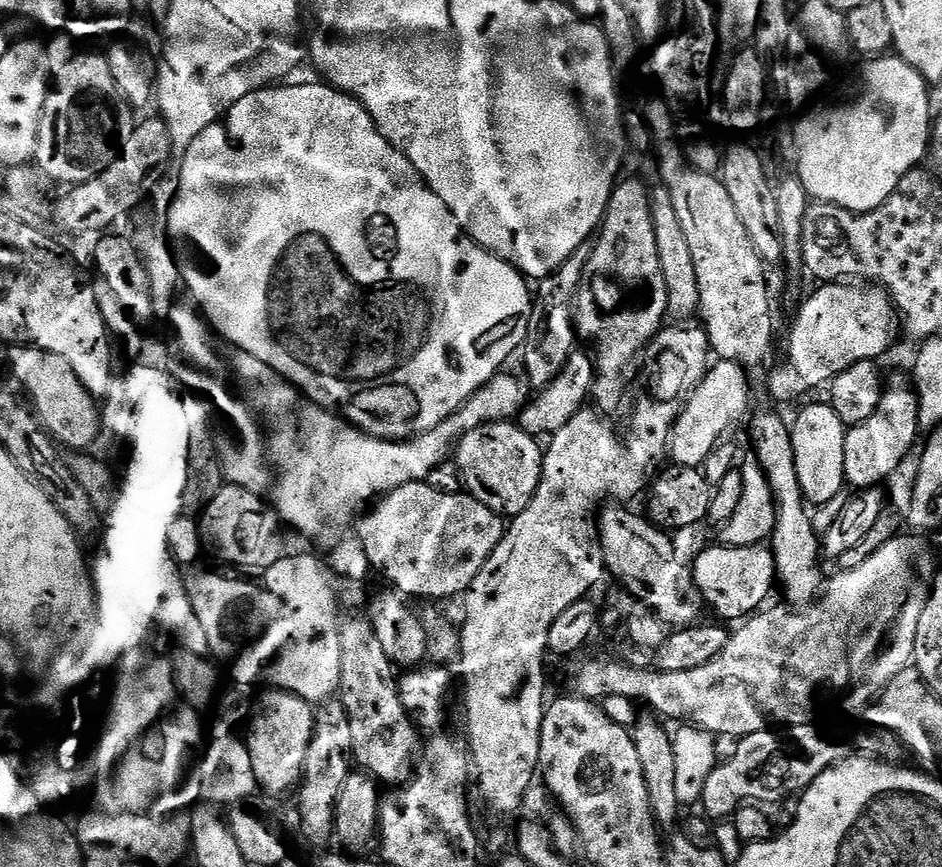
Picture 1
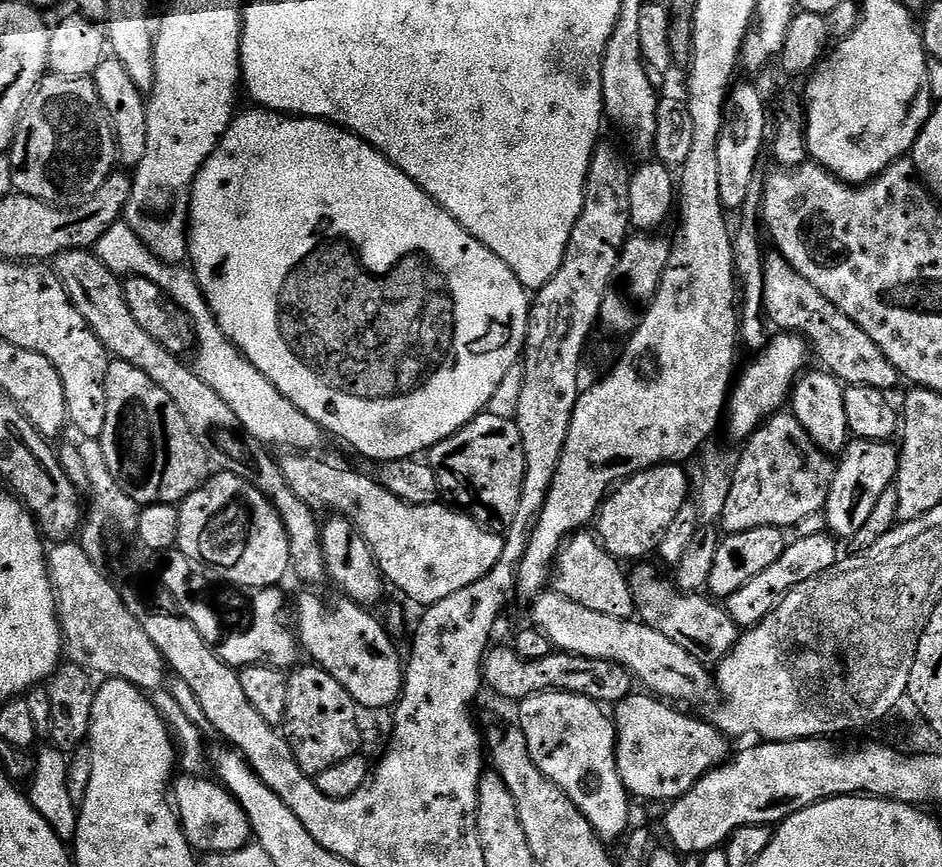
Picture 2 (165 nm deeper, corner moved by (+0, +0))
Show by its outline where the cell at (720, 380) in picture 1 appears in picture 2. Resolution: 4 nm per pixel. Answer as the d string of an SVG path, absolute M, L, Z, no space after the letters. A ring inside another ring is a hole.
M795 334L773 335L768 345L755 353L753 360L756 361L741 376L739 373L738 383L731 389L730 399L726 404L728 428L737 436L737 441L747 440L768 417L777 415L783 409L780 407L789 403L792 389L798 377L805 371L804 363L807 362L808 356L810 360L808 341Z

